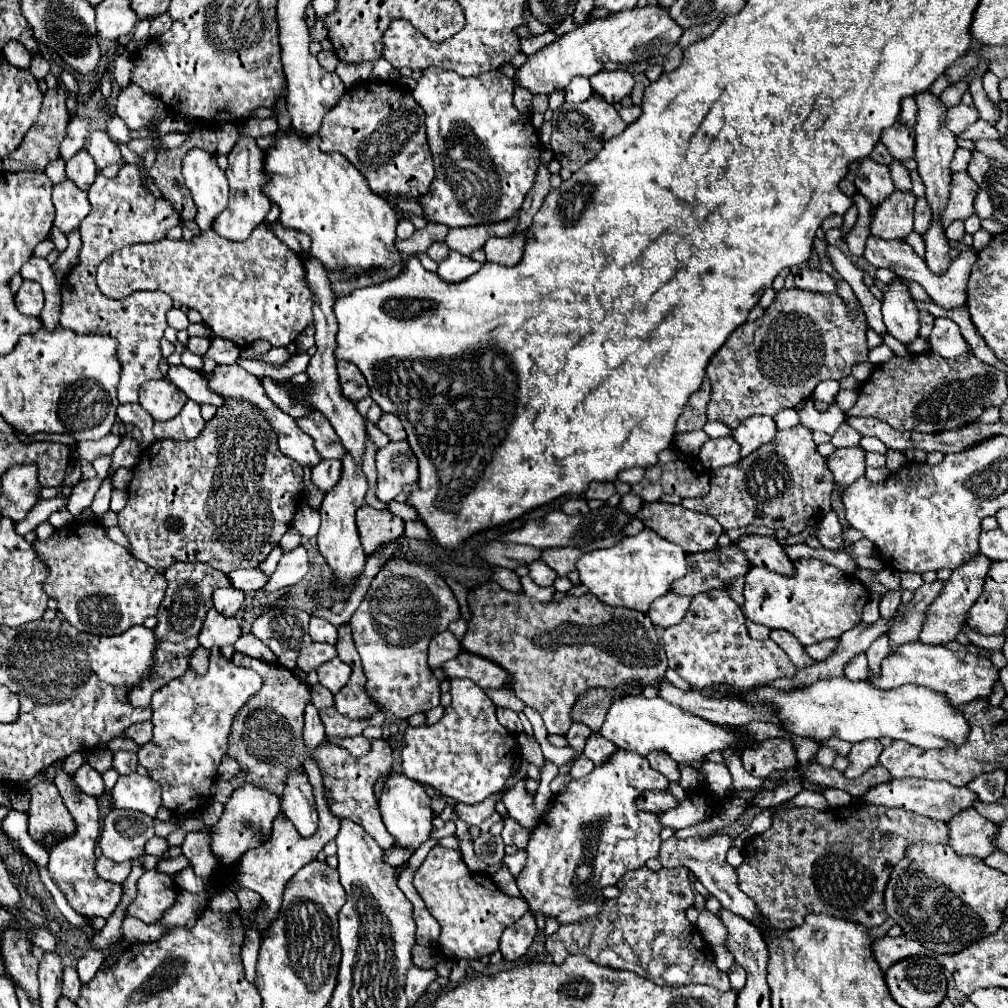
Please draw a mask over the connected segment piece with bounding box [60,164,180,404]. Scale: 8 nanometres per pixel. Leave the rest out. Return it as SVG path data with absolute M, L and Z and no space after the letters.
M126 164L114 180L98 174L88 192L88 200L92 210L80 224L82 250L78 256L78 264L74 266L70 276L62 280L60 326L78 334L108 334L116 338L116 356L122 366L122 378L118 382L118 402L138 402L138 390L144 382L164 378L158 370L158 364L162 360L160 340L168 326L166 312L172 308L172 298L164 292L134 292L122 300L108 298L96 286L96 268L114 250L138 242L154 242L166 238L168 230L180 224L180 216L176 216L176 210L172 208L172 204L168 204L168 200L154 198L154 194L142 188L142 180L134 164Z

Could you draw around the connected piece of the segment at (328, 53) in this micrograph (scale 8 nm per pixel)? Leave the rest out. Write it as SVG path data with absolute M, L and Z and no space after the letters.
M322 50L318 56L318 62L326 68L326 70L330 70L330 72L334 72L336 70L336 64L338 64L338 56L334 54L334 50Z

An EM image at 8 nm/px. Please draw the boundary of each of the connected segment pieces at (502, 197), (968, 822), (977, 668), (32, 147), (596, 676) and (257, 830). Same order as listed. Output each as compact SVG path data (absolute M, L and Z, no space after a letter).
M440 68L424 70L422 78L412 90L412 96L426 112L426 136L436 166L436 178L432 180L430 190L420 196L426 220L456 228L502 222L518 212L536 180L540 166L540 140L530 116L524 116L514 108L512 94L512 80L500 70L492 70L474 78L462 78L456 76L456 72Z
M974 808L960 812L954 816L950 826L950 846L960 856L978 856L986 858L996 850L994 836L998 834L998 826L978 814Z
M920 642L904 644L896 656L888 656L882 662L882 674L878 678L868 676L868 682L876 684L878 688L898 688L904 684L918 684L928 686L944 696L954 706L968 704L972 700L988 700L994 684L998 682L998 668L988 658L978 658L970 652L952 652L944 646L928 646Z
M62 88L48 90L44 94L44 102L42 102L42 108L40 108L36 124L32 124L32 128L24 136L20 148L16 148L16 152L12 152L10 156L6 156L2 160L4 172L22 172L22 170L44 172L46 164L58 158L58 146L60 146L60 140L64 138L68 120L70 120L70 114L66 110L66 90L62 90Z
M486 582L474 588L468 594L468 604L472 610L472 620L468 622L468 632L462 640L462 646L470 654L496 662L512 676L514 694L542 716L548 734L564 736L564 732L568 732L572 726L570 712L576 704L576 698L584 690L598 686L616 688L628 684L630 680L644 680L644 686L648 686L666 674L666 652L656 636L654 624L644 612L612 608L592 594L584 594L580 598L566 596L550 604L540 604L526 594L516 596L496 582Z
M244 784L244 786L236 788L230 802L224 806L224 814L222 814L220 822L210 828L212 852L218 858L218 862L228 860L228 864L232 864L232 860L238 860L246 850L250 850L258 844L264 844L272 830L272 822L278 814L280 814L280 804L278 804L278 798L274 792L258 788L254 784Z

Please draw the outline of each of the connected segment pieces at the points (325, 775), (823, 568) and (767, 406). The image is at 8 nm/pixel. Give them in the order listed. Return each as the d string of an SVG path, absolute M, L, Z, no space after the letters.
M382 738L372 740L368 756L354 758L348 750L342 750L338 746L332 746L332 744L324 742L314 750L314 756L316 756L316 762L322 770L322 780L324 780L326 796L330 800L330 810L338 818L350 818L356 824L360 824L378 842L378 846L382 850L388 850L396 840L392 836L388 836L388 830L384 828L384 822L380 820L378 802L376 802L376 794L374 794L374 784L376 784L378 778L382 778L390 772L390 766L392 766L390 744Z
M818 558L796 560L792 576L784 576L766 568L752 568L744 580L746 616L766 628L782 628L794 634L802 646L810 646L828 638L840 638L840 634L858 626L862 608L870 598L866 586L860 580Z
M780 290L756 322L742 324L708 364L712 398L706 416L734 430L754 414L774 418L784 408L808 400L822 380L840 380L858 362L868 362L866 314L850 310L838 294Z

